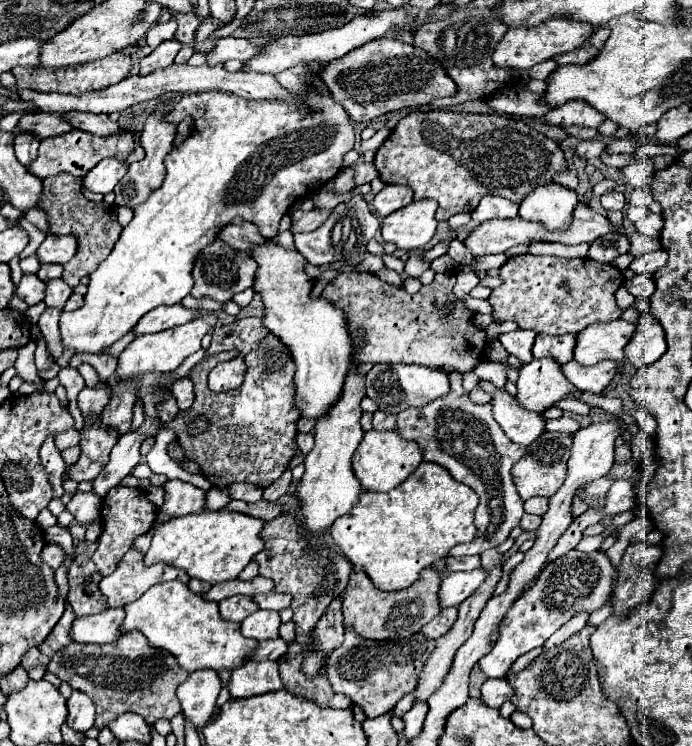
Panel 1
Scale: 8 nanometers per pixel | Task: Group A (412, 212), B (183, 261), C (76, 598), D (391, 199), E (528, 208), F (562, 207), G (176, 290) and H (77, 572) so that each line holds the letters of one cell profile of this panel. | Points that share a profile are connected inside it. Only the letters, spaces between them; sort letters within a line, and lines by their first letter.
A
B G
C H
D
E F

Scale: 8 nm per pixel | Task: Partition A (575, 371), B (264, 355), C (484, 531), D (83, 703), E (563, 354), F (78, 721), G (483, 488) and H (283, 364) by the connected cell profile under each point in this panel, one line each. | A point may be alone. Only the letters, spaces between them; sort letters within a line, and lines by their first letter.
A
B H
C G
D F
E

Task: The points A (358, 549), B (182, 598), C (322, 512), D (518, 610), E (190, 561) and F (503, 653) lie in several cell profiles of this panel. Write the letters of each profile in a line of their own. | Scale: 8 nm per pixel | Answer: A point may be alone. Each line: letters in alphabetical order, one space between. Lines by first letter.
A
B
C
D F
E

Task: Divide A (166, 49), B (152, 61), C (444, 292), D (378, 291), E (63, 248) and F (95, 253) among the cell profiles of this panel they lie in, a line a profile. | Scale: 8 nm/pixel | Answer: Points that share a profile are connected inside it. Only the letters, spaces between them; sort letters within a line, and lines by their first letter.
A B
C D
E
F

